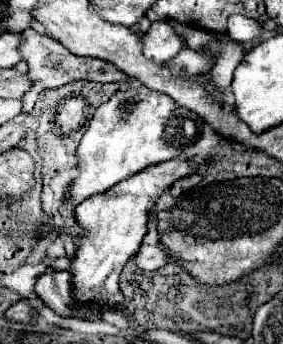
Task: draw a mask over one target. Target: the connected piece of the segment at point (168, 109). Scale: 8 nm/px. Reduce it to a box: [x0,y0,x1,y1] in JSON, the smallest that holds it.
[59,85,205,239]

